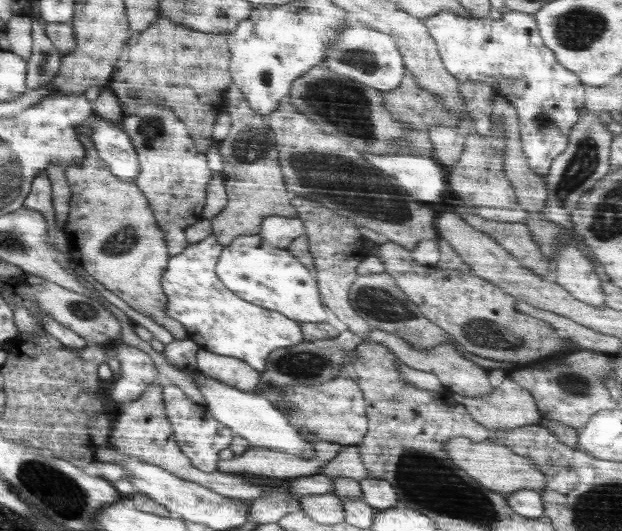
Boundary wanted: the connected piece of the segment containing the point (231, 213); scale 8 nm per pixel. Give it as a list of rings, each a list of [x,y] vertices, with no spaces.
[[[234,83],[228,88],[226,113],[230,116],[231,127],[227,137],[218,143],[218,149],[224,160],[224,186],[226,187],[226,196],[228,204],[218,215],[211,217],[211,229],[214,236],[218,239],[220,245],[230,245],[236,237],[240,235],[259,234],[262,229],[262,223],[268,217],[297,217],[298,211],[295,205],[288,199],[287,181],[284,181],[283,167],[278,165],[279,150],[275,142],[275,132],[271,129],[262,113],[256,113],[254,108],[247,101],[245,94],[238,89]]]

